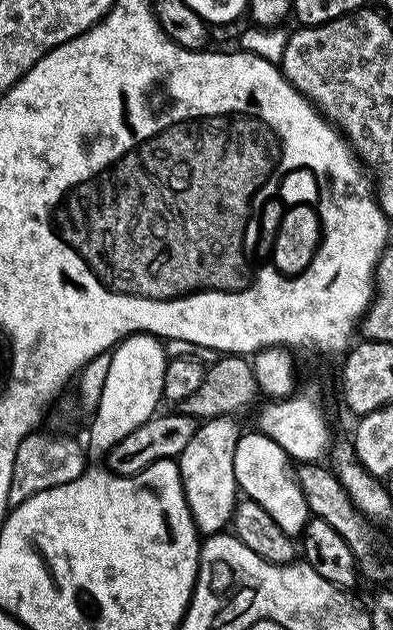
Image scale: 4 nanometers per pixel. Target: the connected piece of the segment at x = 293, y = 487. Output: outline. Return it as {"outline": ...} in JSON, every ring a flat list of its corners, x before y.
{"outline":[[252,429,250,433,243,432,237,439,233,471,241,494,260,503,260,507,268,511,268,515,271,515,285,534,296,537,303,532,312,514,293,464,277,438,256,429]]}

